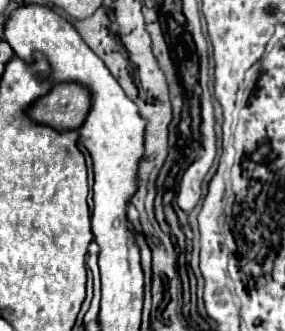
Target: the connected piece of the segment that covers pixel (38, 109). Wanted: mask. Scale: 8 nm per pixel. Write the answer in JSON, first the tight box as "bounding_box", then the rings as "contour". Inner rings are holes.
{"bounding_box":[29,84,91,130],"contour":[[[55,84],[47,96],[33,104],[29,114],[37,122],[57,130],[77,130],[87,116],[87,108],[91,108],[87,88],[79,88],[79,84]]]}

